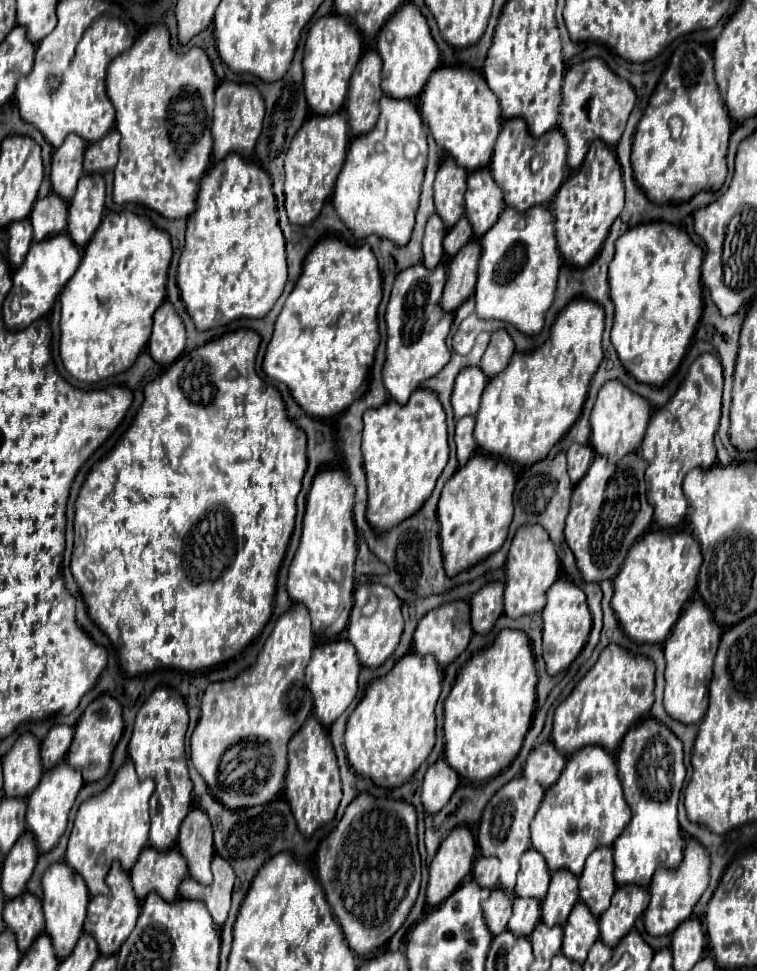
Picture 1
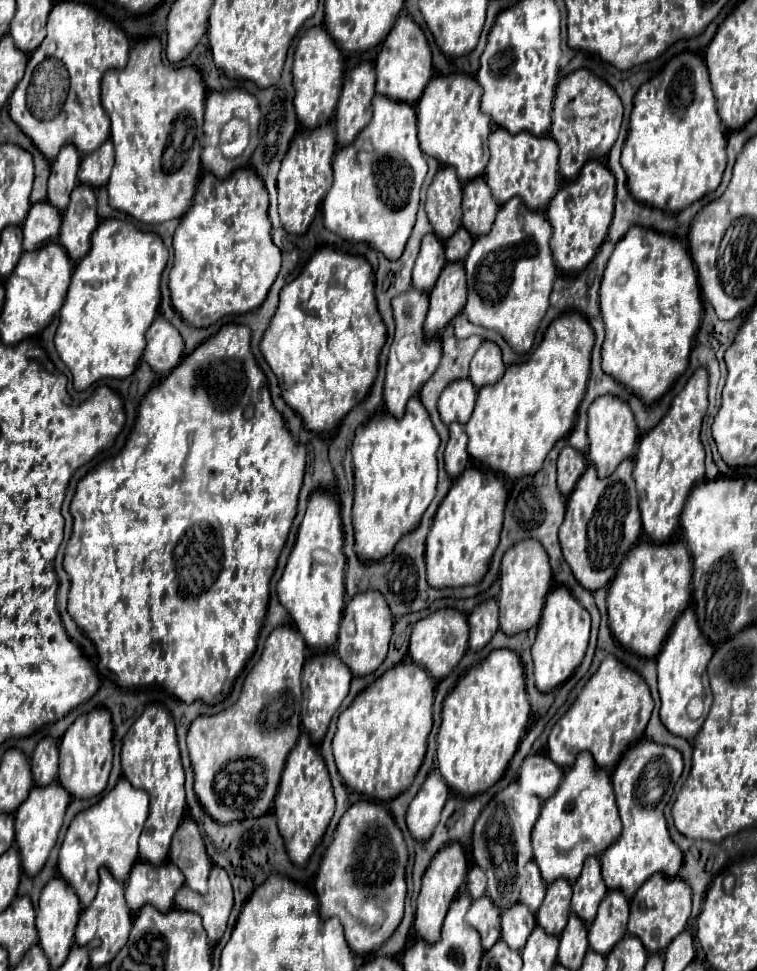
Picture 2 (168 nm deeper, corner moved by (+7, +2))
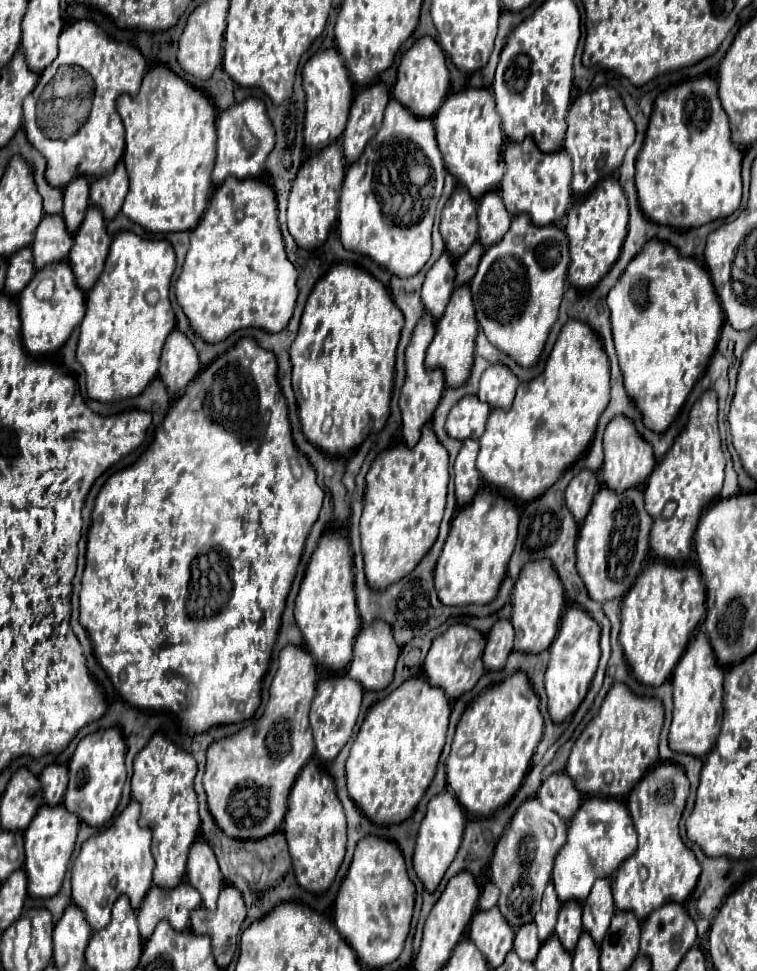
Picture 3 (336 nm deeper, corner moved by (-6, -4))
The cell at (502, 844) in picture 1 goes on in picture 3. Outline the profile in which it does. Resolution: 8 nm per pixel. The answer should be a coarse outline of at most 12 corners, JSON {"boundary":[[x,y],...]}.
{"boundary":[[520,804],[490,862],[510,926],[534,920],[566,822]]}

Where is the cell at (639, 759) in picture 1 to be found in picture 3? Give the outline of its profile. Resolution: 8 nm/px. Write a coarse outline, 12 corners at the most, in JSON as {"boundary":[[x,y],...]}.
{"boundary":[[660,762],[628,794],[638,848],[618,866],[618,910],[684,902],[700,864],[678,834],[690,784]]}

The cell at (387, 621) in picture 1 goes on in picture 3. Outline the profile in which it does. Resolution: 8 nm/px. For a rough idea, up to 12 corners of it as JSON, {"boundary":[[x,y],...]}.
{"boundary":[[386,622],[360,628],[348,676],[384,690],[400,648]]}

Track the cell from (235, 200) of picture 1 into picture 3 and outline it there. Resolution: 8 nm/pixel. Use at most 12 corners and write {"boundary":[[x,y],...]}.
{"boundary":[[226,178],[176,282],[210,344],[280,332],[296,270],[274,190]]}

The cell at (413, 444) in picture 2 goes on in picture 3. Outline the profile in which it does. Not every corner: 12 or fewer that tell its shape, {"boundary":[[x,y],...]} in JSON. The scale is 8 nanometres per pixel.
{"boundary":[[422,426],[382,450],[360,518],[366,580],[416,568],[444,516],[448,452]]}

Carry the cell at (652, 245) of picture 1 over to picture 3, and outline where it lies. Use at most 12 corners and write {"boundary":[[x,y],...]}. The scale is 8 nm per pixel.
{"boundary":[[652,238],[608,292],[624,388],[664,432],[724,324],[710,274]]}

